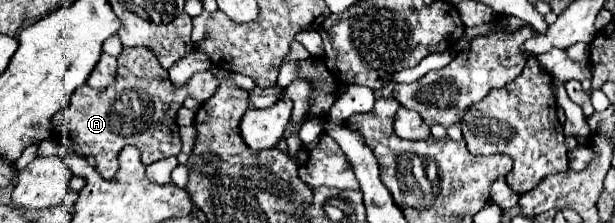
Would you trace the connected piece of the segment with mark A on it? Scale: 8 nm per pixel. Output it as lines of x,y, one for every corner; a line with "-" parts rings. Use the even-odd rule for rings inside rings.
123,48
119,54
117,82
103,92
91,90
83,84
69,98
69,104
53,116
53,128
55,124
61,126
71,138
71,152
77,152
77,156
93,156
99,174
109,180
117,172
117,154
127,144
141,148
143,164
177,156
181,152
177,110
183,106
187,96
193,96
199,102
209,100
213,90
217,90
217,84
219,80
209,72
197,72
183,88
173,88
167,72
151,52
145,52
145,48
-
143,126
147,128
143,130

